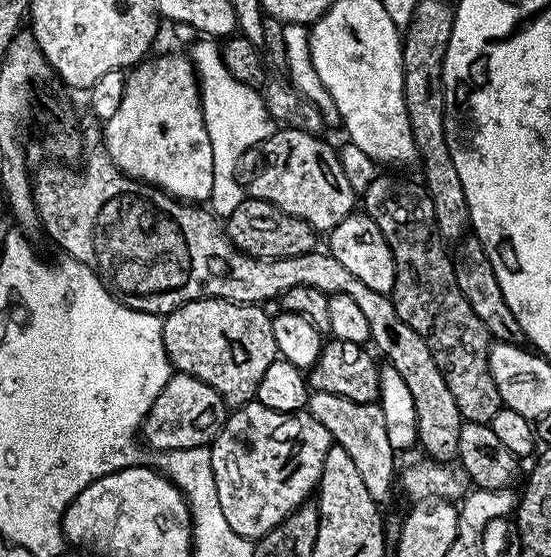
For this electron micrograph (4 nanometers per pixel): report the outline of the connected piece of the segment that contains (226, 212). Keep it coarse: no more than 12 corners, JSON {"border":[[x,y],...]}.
{"border":[[212,39],[190,52],[214,152],[211,212],[246,189],[240,156],[273,136],[264,98],[238,83]]}

